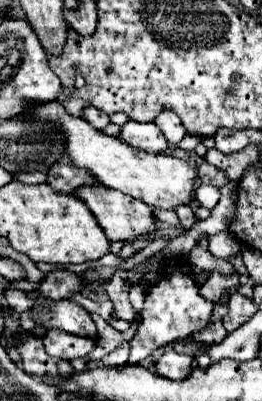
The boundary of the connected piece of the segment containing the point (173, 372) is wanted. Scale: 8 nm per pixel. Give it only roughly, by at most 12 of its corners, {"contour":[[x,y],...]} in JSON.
{"contour":[[167,349],[155,371],[183,381],[193,369],[193,357]]}

